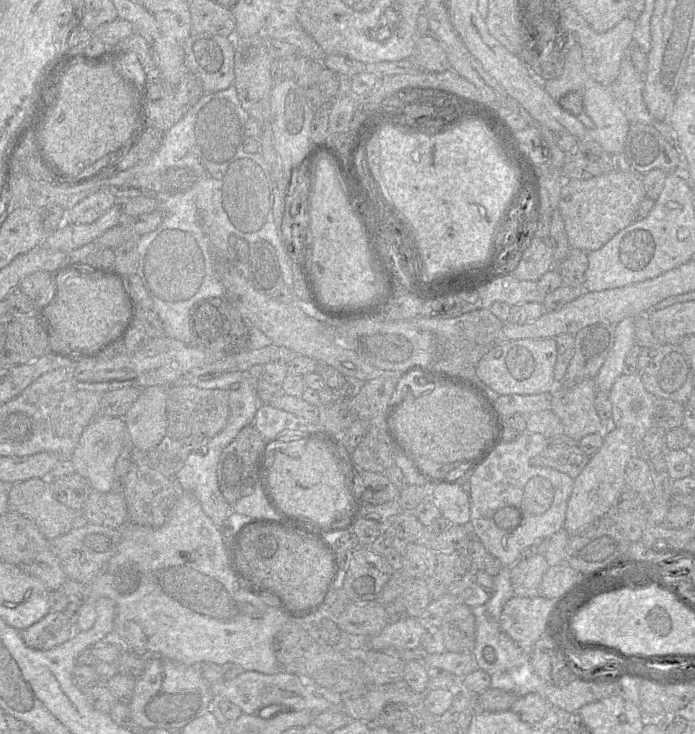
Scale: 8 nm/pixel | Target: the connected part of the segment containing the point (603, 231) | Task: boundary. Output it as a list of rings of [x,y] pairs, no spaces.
[[[609,171],[590,179],[565,179],[558,203],[558,209],[564,222],[570,248],[586,253],[597,250],[606,244],[615,234],[626,228],[636,219],[636,211],[641,201],[646,198],[642,176],[634,171]]]

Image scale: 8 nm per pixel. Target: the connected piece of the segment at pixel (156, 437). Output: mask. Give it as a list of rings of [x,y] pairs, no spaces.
[[[152,386],[142,389],[123,417],[128,439],[142,452],[155,449],[166,434],[168,388]]]

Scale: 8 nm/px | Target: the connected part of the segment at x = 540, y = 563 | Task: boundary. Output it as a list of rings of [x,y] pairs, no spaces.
[[[544,555],[518,560],[510,567],[510,581],[514,595],[540,596],[540,583],[549,565]]]

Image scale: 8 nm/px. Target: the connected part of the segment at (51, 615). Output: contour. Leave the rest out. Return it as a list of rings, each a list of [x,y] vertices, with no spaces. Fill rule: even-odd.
[[[49,612],[43,619],[21,631],[24,643],[36,650],[50,650],[78,634],[77,624],[72,625],[64,612]]]

